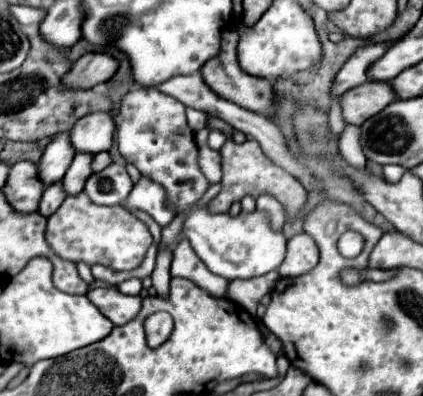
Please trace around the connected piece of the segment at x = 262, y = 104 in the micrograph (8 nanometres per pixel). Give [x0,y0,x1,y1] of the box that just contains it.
[202,31,272,117]

